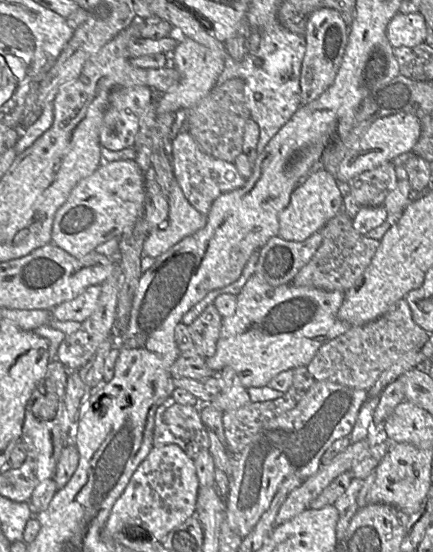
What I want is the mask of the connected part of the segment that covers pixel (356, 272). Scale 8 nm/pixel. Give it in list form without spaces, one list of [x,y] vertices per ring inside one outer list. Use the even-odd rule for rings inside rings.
[[[342,210],[321,231],[323,235],[321,245],[311,260],[297,273],[292,283],[295,286],[346,292],[364,273],[375,256],[380,241],[357,232],[353,227],[352,218]]]

